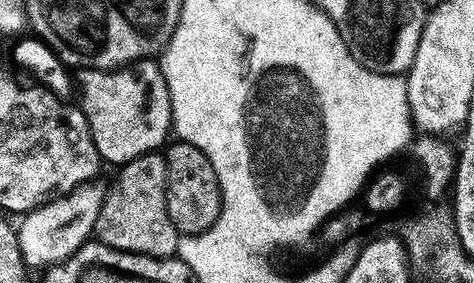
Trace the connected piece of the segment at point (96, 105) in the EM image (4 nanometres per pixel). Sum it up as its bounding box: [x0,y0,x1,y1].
[79,59,171,167]

